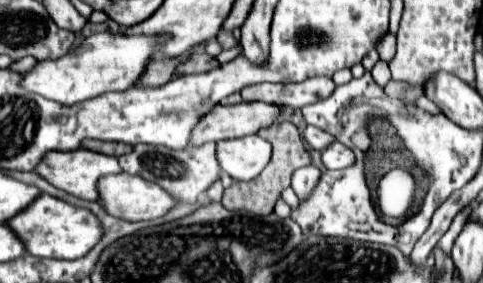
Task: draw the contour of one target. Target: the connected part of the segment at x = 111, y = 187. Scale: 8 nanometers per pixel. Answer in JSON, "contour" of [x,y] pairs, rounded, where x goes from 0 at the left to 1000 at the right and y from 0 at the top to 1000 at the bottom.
{"contour":[[[259,608],[255,615],[230,615],[230,622],[213,629],[213,643],[205,643],[205,686],[213,686],[209,714],[226,756],[255,770],[255,777],[267,777],[267,784],[333,770],[354,735],[362,735],[371,721],[366,700],[346,686],[346,671],[325,657],[321,643],[308,643],[308,636],[296,636],[288,622],[271,622]]]}

